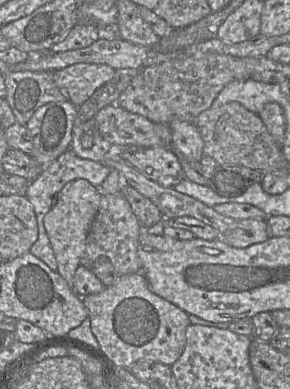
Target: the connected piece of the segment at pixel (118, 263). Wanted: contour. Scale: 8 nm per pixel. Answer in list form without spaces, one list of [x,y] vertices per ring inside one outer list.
[[[121,192],[112,195],[101,194],[98,212],[86,238],[86,247],[81,258],[81,264],[91,269],[94,261],[104,256],[109,258],[120,275],[142,272],[142,262],[138,256],[141,230],[142,226]]]

